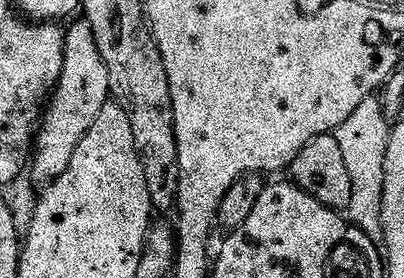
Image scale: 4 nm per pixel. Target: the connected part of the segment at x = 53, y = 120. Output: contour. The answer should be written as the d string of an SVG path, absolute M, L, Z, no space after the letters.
M76 19L71 22L72 26L67 26L66 32L64 34L64 66L62 67L62 75L60 76L59 83L56 84L56 88L53 89L51 98L46 106L46 112L42 117L42 128L37 132L36 135L36 143L34 146L34 169L36 165L36 177L40 181L47 182L49 179L55 179L60 177L66 171L66 167L72 161L72 156L74 155L74 151L78 147L78 143L80 140L86 135L86 131L92 126L94 123L94 119L98 119L98 111L102 111L102 107L106 104L109 104L110 94L112 92L112 88L110 87L110 79L108 78L108 68L106 67L106 63L102 59L102 55L98 51L98 43L94 39L94 31L88 25L88 22L83 19Z

